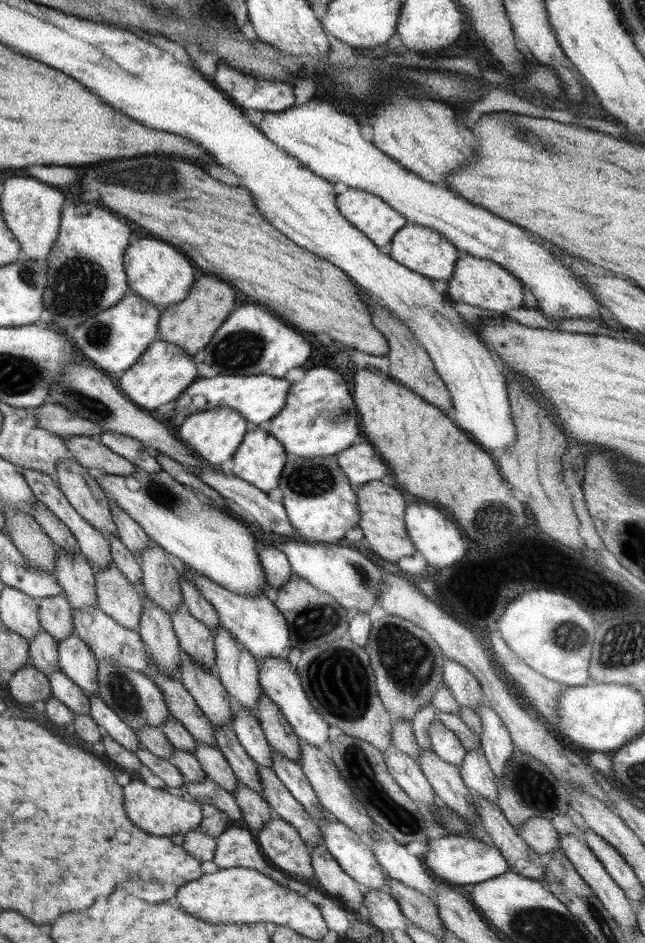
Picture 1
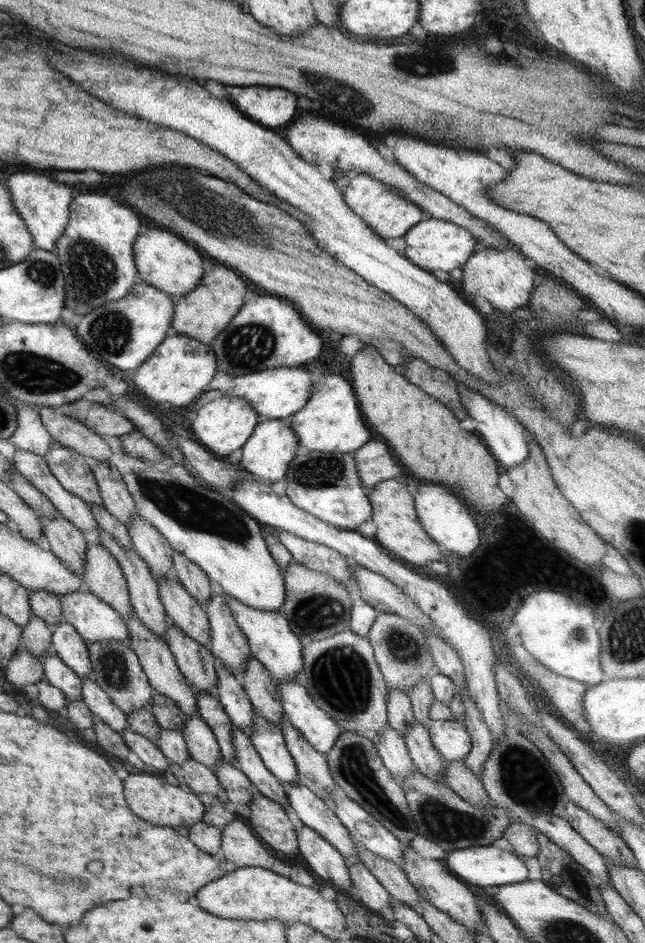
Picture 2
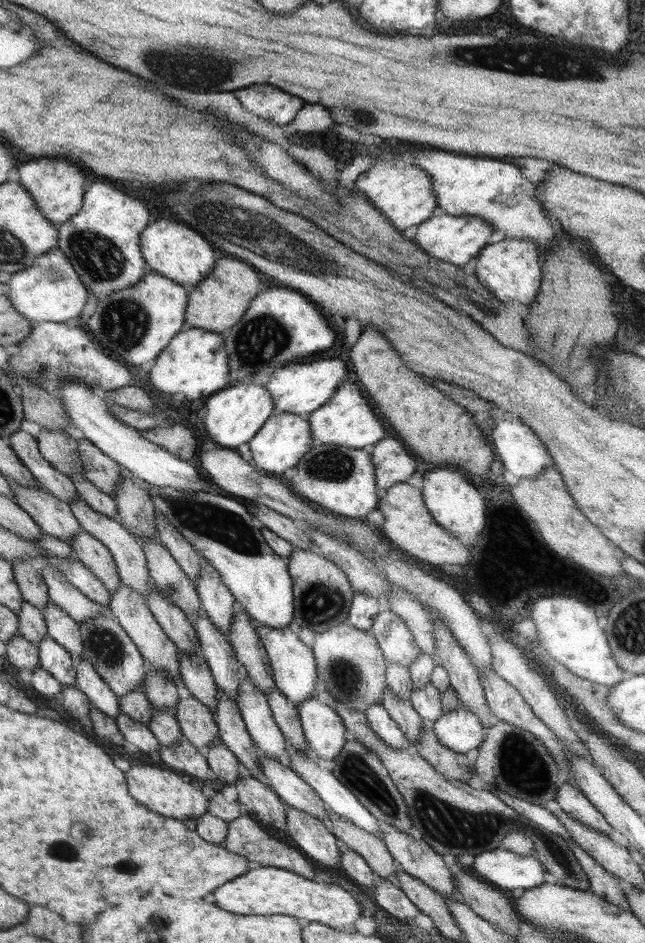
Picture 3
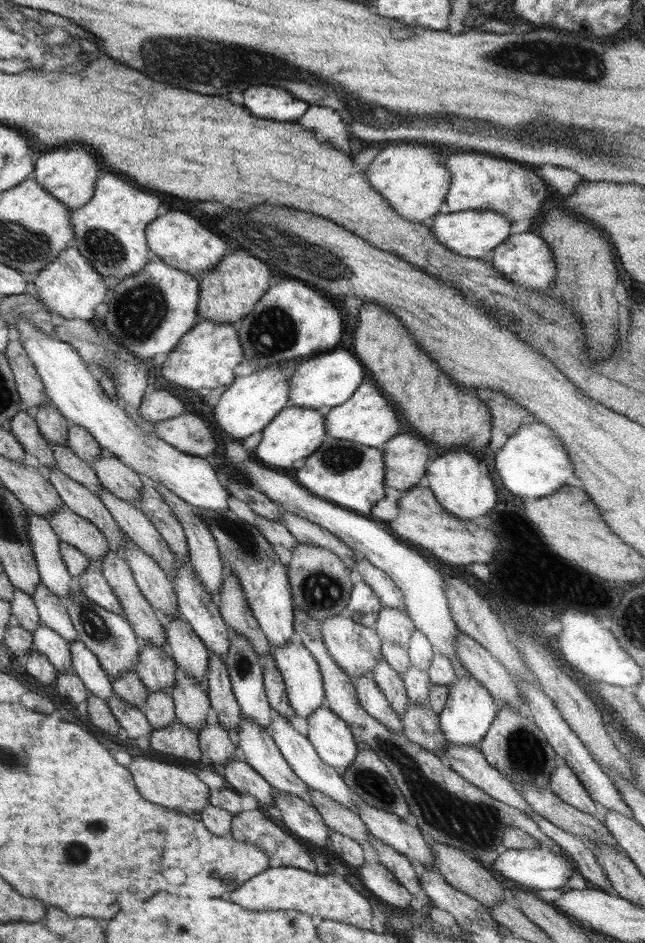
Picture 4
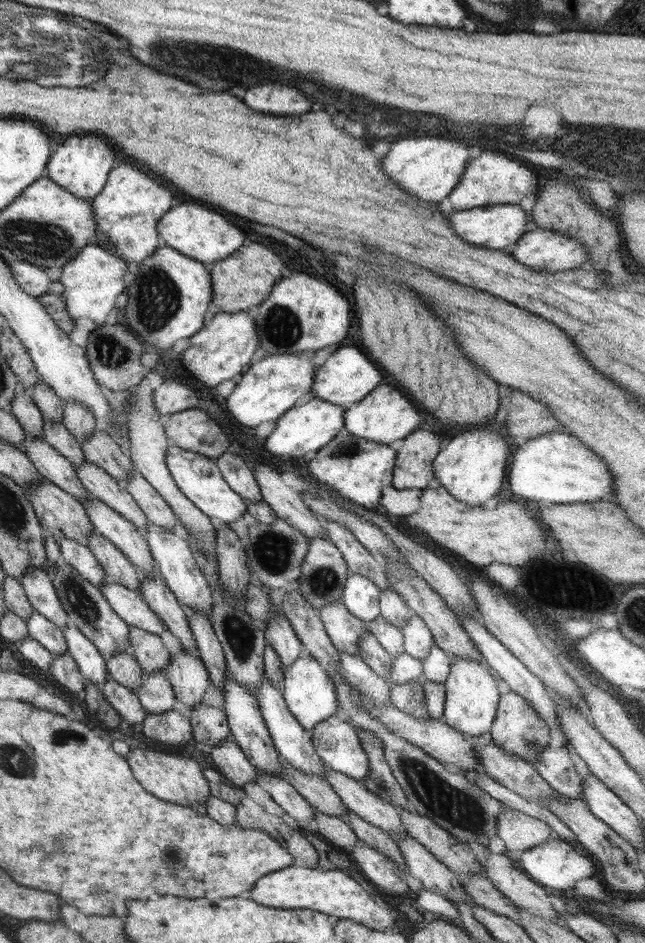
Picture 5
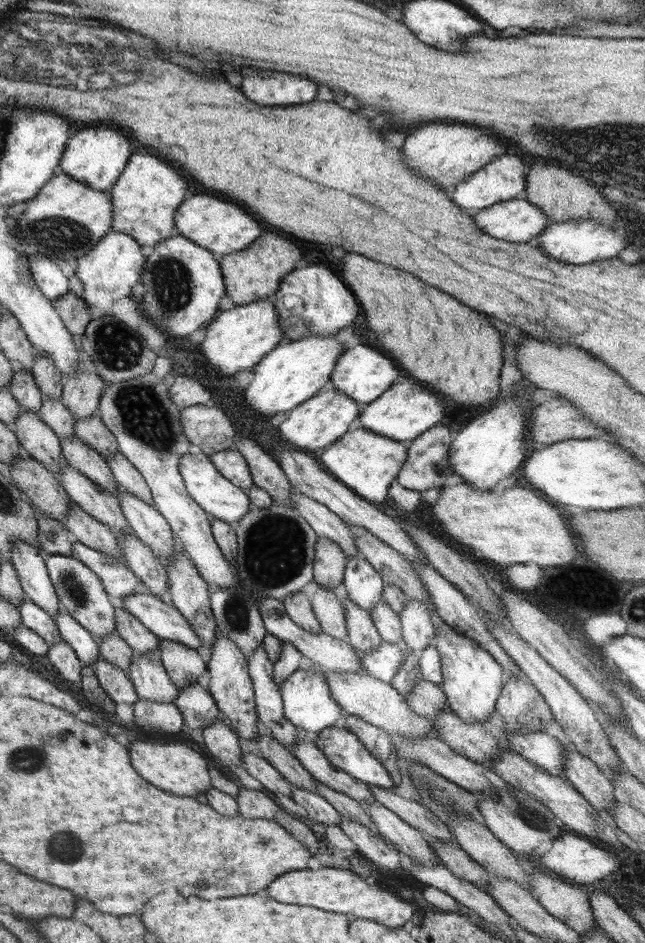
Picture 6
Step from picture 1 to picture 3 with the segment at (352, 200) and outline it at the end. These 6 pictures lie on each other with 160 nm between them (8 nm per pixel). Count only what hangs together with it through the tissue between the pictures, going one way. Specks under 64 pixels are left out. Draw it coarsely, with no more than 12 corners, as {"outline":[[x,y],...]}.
{"outline":[[402,152],[353,186],[403,232],[437,213],[432,179]]}

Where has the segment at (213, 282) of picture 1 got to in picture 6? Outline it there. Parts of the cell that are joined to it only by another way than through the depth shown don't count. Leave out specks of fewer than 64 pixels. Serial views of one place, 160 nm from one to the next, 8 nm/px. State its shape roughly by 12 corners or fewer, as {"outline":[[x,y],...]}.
{"outline":[[282,234],[219,260],[236,306],[274,296],[302,264]]}

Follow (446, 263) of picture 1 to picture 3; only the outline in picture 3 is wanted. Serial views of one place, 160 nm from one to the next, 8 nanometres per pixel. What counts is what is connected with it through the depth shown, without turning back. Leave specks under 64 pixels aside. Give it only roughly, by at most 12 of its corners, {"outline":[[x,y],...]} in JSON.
{"outline":[[440,212],[413,240],[432,258],[464,266],[494,228],[476,216]]}

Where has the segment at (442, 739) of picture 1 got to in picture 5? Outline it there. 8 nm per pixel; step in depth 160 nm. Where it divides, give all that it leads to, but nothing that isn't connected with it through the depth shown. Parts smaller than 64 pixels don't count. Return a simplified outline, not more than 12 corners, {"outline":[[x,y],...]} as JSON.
{"outline":[[452,656],[442,719],[469,739],[501,695],[488,664]]}

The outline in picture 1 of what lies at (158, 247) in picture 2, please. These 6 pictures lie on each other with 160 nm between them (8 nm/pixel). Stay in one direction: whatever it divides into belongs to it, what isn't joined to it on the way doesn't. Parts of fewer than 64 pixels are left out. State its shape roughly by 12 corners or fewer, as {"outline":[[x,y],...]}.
{"outline":[[154,238],[126,250],[131,292],[162,309],[184,300],[196,268]]}

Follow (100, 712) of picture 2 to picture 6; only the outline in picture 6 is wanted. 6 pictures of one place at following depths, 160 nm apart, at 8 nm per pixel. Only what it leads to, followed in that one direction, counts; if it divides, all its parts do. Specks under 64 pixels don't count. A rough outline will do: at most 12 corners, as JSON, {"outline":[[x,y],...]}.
{"outline":[[65,609],[55,618],[63,641],[83,664],[101,658],[98,640]]}

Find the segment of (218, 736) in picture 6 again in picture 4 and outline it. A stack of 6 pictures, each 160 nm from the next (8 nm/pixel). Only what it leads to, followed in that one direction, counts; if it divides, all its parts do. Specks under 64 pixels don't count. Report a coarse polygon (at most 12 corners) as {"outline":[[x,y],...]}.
{"outline":[[229,760],[223,780],[238,794],[275,804],[275,788],[248,763]]}

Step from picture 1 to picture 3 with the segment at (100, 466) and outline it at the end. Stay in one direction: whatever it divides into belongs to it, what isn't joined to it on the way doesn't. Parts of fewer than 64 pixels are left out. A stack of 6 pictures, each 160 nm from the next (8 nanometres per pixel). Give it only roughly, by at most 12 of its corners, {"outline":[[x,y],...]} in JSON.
{"outline":[[17,378],[26,418],[41,428],[65,430],[63,402],[25,378]]}

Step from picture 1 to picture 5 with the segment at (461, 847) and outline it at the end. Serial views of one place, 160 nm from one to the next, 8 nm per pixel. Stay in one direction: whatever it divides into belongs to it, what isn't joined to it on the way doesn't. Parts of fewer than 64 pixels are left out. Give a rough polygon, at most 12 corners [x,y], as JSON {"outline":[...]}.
{"outline":[[564,839],[522,851],[515,860],[555,892],[598,870]]}

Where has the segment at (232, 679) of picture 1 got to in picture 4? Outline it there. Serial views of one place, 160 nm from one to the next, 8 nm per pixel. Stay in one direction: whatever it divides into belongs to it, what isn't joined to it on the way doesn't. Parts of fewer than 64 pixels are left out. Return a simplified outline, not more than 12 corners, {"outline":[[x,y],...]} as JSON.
{"outline":[[168,488],[164,494],[183,526],[189,563],[214,599],[227,567],[205,522]]}

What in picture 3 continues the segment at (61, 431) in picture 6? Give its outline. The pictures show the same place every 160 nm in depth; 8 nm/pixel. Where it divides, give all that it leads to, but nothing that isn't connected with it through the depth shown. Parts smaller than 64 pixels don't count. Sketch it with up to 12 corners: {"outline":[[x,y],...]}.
{"outline":[[84,474],[70,475],[78,496],[92,510],[118,520],[114,497]]}

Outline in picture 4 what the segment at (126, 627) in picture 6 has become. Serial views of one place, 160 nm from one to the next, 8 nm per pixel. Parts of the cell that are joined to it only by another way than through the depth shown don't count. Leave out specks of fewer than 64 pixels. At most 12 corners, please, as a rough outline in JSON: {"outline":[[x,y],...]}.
{"outline":[[142,645],[135,671],[149,692],[170,692],[177,664]]}

